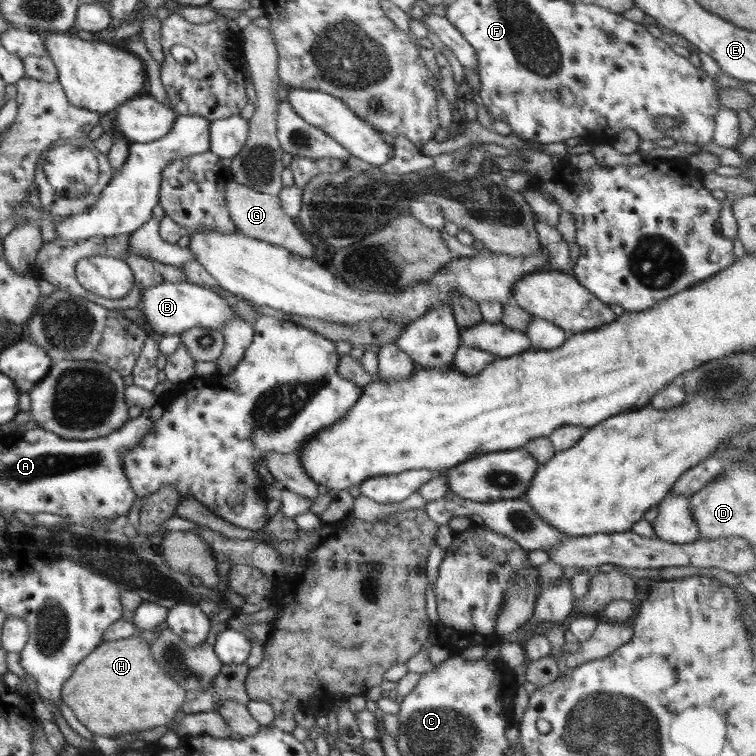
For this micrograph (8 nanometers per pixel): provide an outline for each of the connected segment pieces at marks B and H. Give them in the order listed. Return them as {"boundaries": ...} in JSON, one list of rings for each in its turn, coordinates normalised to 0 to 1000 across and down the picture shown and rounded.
{"boundaries":[[[[216,373],[209,378],[194,380],[184,399],[188,415],[201,437],[220,443],[238,442],[257,433],[278,433],[291,435],[313,413],[288,388],[272,380],[249,373]]],[[[175,840],[161,847],[138,849],[98,884],[95,894],[81,910],[81,926],[91,934],[108,959],[120,970],[124,968],[123,972],[153,975],[153,972],[204,964],[204,960],[210,962],[214,958],[222,960],[245,929],[247,914],[213,885],[201,872],[198,854],[188,843]]]]}

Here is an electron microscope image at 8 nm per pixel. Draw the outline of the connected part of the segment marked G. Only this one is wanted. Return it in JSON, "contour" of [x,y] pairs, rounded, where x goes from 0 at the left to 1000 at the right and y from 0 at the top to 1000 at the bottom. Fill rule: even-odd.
{"contour":[[[303,238],[298,261],[307,294],[317,308],[413,343],[418,331],[417,325],[402,315],[386,287],[378,286],[378,282],[372,276],[372,267],[366,258],[340,254],[328,246]]]}

